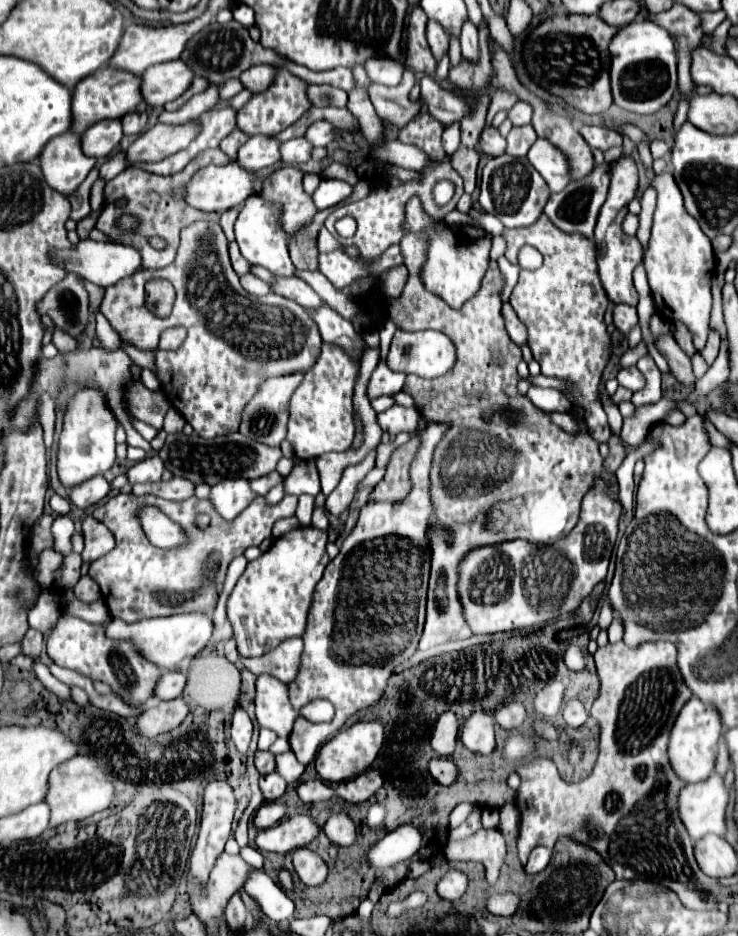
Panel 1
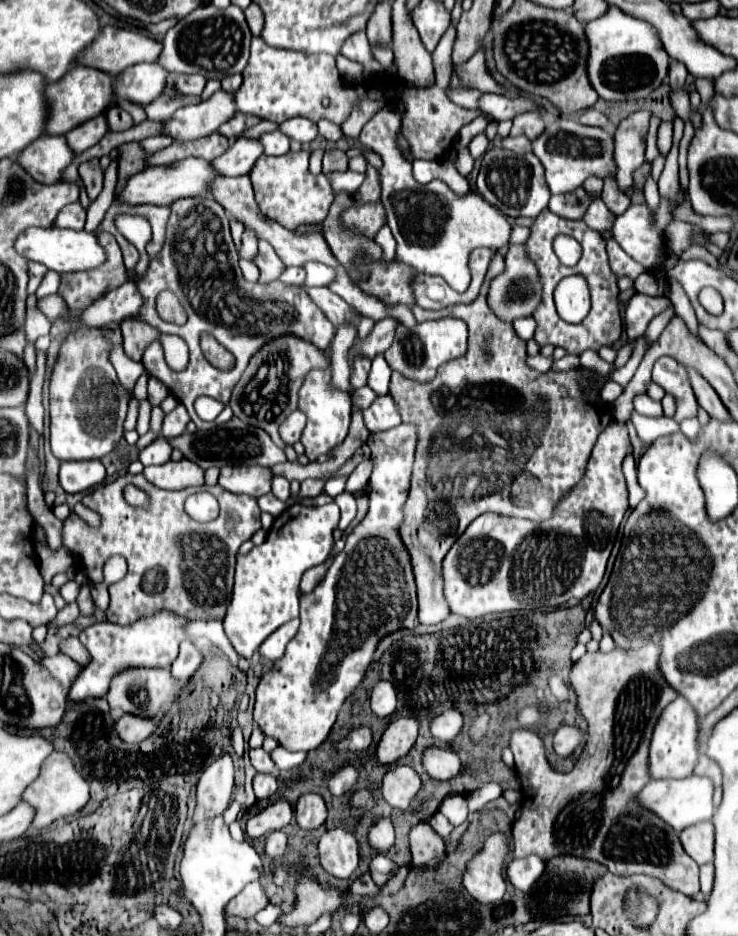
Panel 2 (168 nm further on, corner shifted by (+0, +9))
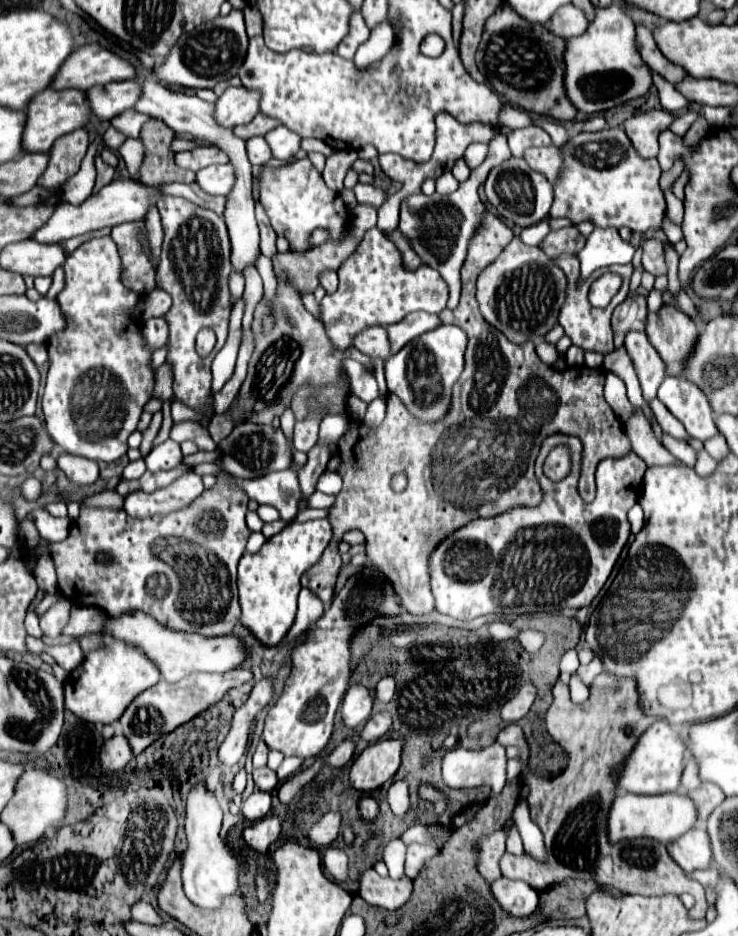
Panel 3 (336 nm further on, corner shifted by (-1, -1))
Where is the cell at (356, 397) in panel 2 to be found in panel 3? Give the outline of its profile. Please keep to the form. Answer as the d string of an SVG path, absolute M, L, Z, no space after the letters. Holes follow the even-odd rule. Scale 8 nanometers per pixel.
M327 415L321 421L318 443L320 445L329 445L337 437L341 437L347 431L347 427L349 427L349 419L345 419L345 415Z

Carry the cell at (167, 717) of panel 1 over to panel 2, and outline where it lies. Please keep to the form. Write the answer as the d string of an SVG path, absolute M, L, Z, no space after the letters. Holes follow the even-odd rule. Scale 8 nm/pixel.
M122 715L118 721L114 721L114 731L126 743L140 743L156 729L156 725L158 721L144 721L142 717Z

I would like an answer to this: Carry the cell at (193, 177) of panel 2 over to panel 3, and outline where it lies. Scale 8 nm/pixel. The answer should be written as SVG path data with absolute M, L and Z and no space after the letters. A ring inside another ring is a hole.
M117 179L109 185L105 185L97 195L91 195L81 205L59 203L59 207L55 209L51 219L33 235L33 239L39 243L59 243L59 241L65 241L65 239L77 237L77 235L85 235L85 233L91 233L91 231L97 231L103 227L115 227L115 225L121 225L127 221L143 221L145 215L149 213L149 207L153 207L161 195L163 193L159 187L147 187L133 179Z

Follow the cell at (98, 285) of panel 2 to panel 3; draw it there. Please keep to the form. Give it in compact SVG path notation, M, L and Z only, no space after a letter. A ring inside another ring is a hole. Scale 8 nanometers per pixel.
M111 237L83 243L67 257L63 269L65 287L57 295L57 303L67 317L67 327L47 341L51 363L43 395L47 431L63 453L93 461L117 461L127 453L127 437L137 429L143 405L151 399L153 391L153 369L149 367L151 355L145 351L139 323L129 317L141 295L129 291L121 283L121 257Z

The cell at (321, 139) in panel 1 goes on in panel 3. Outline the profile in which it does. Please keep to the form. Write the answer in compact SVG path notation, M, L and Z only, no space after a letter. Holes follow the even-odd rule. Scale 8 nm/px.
M283 125L269 131L265 135L265 139L267 139L275 159L289 159L291 155L295 155L301 149L301 137L295 131L285 129Z

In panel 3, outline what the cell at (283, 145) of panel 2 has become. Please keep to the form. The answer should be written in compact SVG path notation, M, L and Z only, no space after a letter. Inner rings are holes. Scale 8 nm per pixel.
M253 137L247 141L247 155L249 155L251 165L255 165L255 167L265 165L273 157L269 151L269 145L265 143L263 137Z

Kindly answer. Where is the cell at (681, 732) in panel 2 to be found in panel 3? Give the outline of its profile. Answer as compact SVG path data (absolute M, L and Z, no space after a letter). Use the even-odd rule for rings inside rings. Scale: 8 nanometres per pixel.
M667 721L653 723L639 739L637 747L631 751L625 769L621 771L619 787L639 795L657 795L657 793L671 793L677 791L683 775L683 761L685 761L685 737L671 727Z

